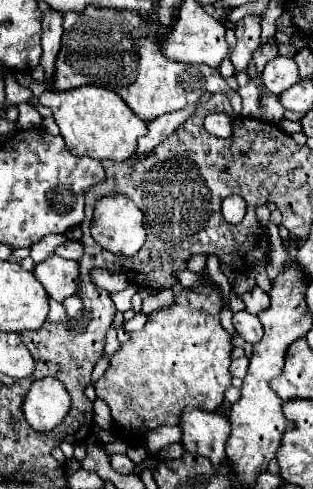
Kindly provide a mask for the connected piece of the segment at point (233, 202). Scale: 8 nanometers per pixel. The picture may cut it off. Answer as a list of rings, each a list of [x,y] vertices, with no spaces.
[[[230,196],[222,200],[222,216],[230,224],[238,224],[246,214],[246,204],[242,204],[240,196]]]

